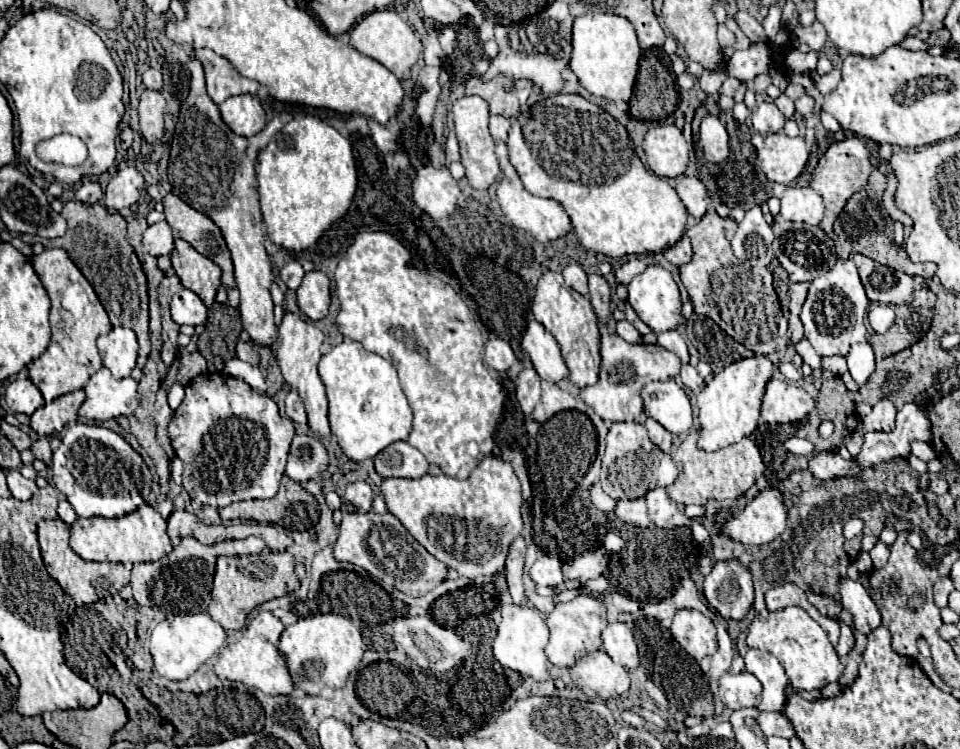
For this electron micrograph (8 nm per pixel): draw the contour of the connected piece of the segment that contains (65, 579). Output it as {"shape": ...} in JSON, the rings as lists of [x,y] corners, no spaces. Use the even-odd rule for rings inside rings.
{"shape":[[[55,518],[55,520],[41,520],[37,524],[37,534],[39,534],[39,544],[41,544],[41,556],[43,556],[43,562],[45,562],[45,568],[47,572],[59,582],[59,586],[63,588],[63,592],[67,592],[77,606],[83,606],[83,604],[93,604],[93,602],[99,602],[101,598],[105,598],[111,590],[111,584],[113,584],[113,570],[111,570],[111,564],[109,562],[87,562],[83,558],[79,558],[71,546],[69,546],[69,526]]]}

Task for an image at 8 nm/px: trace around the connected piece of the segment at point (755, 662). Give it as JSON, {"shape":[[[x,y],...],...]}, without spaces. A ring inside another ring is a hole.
{"shape":[[[749,648],[745,654],[745,668],[747,672],[755,674],[759,682],[763,684],[763,700],[759,704],[761,712],[783,712],[785,708],[785,686],[787,686],[787,674],[781,666],[781,662],[767,650]]]}

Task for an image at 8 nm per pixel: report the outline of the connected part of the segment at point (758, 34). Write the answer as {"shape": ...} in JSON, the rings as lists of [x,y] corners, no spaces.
{"shape":[[[737,10],[737,12],[735,12],[735,22],[739,24],[739,28],[745,32],[745,36],[747,36],[751,42],[763,42],[763,40],[767,40],[761,22],[757,22],[757,20],[755,20],[753,16],[749,16],[747,12]]]}

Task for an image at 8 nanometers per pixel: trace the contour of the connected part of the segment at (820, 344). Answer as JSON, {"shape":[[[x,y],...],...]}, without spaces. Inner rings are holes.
{"shape":[[[839,258],[827,274],[815,278],[809,286],[809,294],[801,310],[805,338],[811,342],[811,346],[819,356],[833,356],[833,354],[847,356],[849,346],[853,342],[869,342],[865,326],[867,308],[869,308],[869,298],[865,296],[855,264],[851,260]]]}

